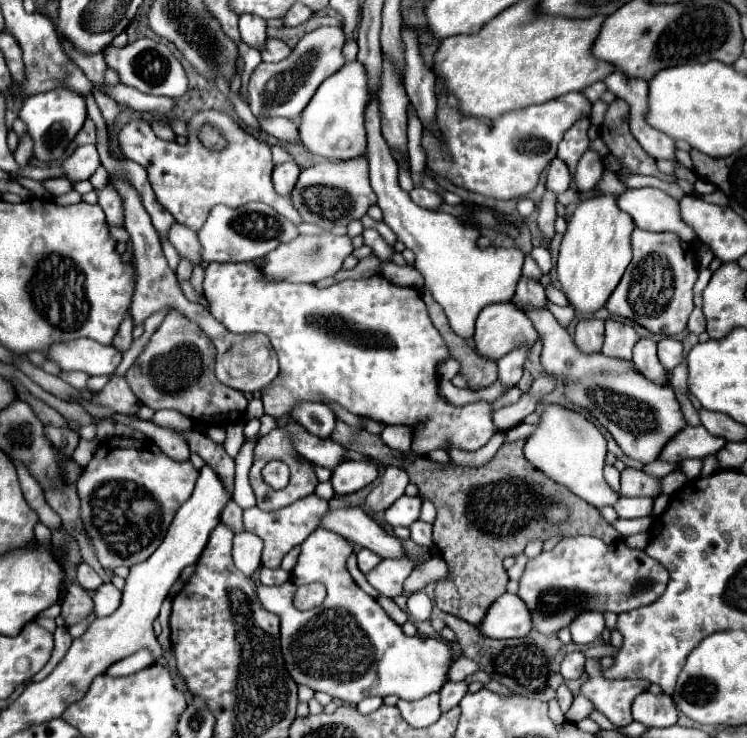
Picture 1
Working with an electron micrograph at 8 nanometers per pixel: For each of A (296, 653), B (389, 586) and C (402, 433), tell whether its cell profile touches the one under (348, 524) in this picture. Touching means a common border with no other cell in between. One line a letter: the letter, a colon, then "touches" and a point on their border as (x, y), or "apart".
A: touches (336, 534)
B: touches (393, 558)
C: apart

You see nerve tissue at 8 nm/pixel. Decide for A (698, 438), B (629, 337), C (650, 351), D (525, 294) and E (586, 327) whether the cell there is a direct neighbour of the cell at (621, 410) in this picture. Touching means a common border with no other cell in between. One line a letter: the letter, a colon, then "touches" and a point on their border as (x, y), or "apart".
A: touches (670, 439)
B: touches (614, 356)
C: touches (645, 376)
D: touches (536, 309)
E: touches (581, 350)

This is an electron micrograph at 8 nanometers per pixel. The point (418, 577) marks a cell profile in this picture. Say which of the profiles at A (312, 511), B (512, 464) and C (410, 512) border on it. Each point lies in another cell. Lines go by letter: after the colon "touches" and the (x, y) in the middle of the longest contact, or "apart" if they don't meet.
A: apart
B: touches (447, 567)
C: apart

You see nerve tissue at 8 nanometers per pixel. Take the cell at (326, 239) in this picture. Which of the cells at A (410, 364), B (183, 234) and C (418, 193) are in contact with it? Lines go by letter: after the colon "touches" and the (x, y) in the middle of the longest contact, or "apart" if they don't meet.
A: touches (283, 280)
B: apart
C: apart

